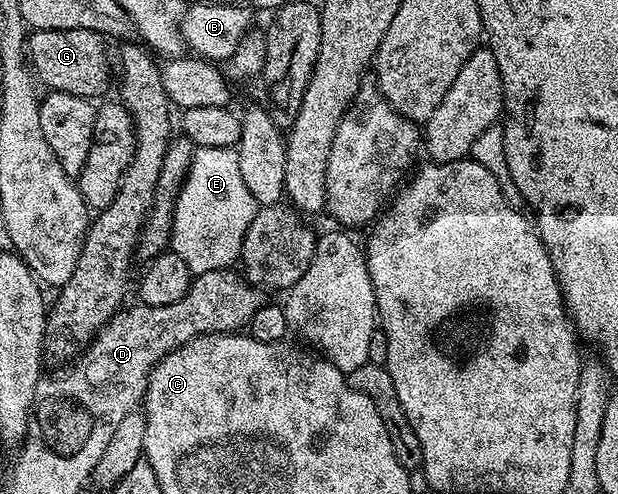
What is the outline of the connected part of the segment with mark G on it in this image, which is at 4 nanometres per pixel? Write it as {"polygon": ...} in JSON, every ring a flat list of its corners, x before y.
{"polygon":[[90,29,33,30,26,44,26,59,41,84,48,91,65,91,92,99,100,95,110,83,110,55,104,48,106,39]]}

